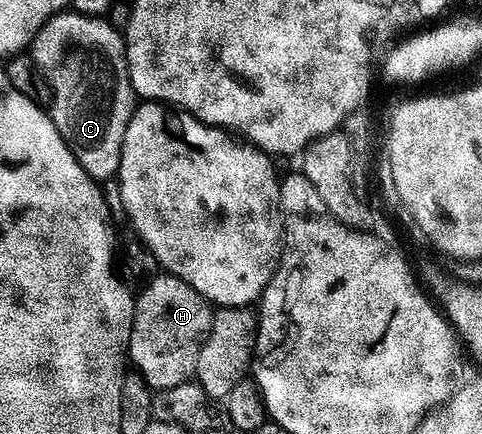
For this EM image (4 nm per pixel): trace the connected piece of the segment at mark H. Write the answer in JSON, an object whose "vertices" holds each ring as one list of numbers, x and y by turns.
{"vertices":[[156,274,141,288,142,293,134,297,129,363,151,390,185,384,194,376,198,355,210,333,212,305,188,282,169,274]]}

